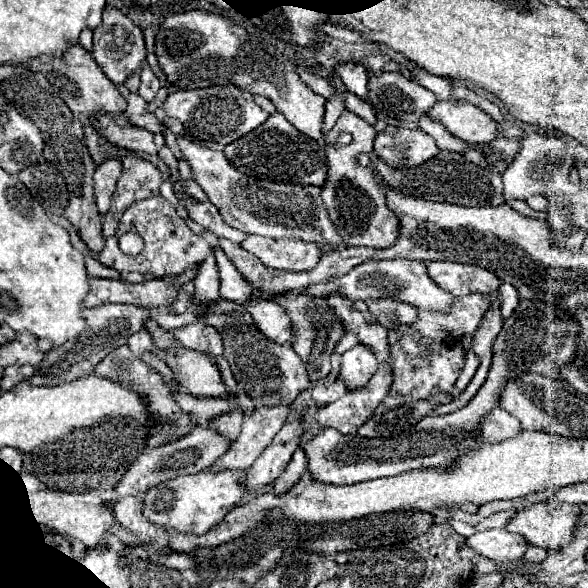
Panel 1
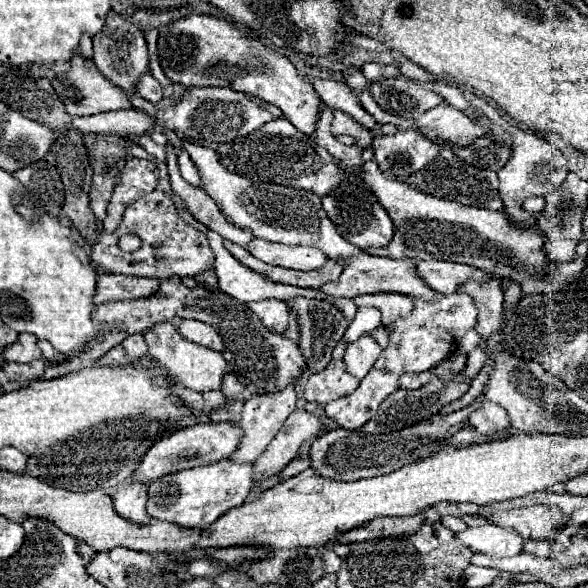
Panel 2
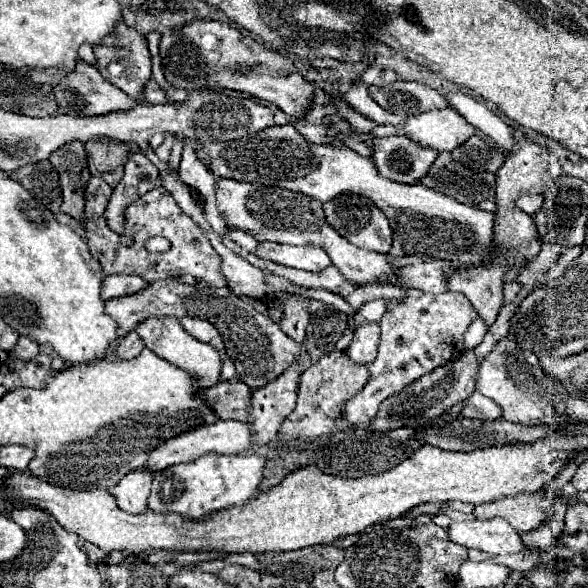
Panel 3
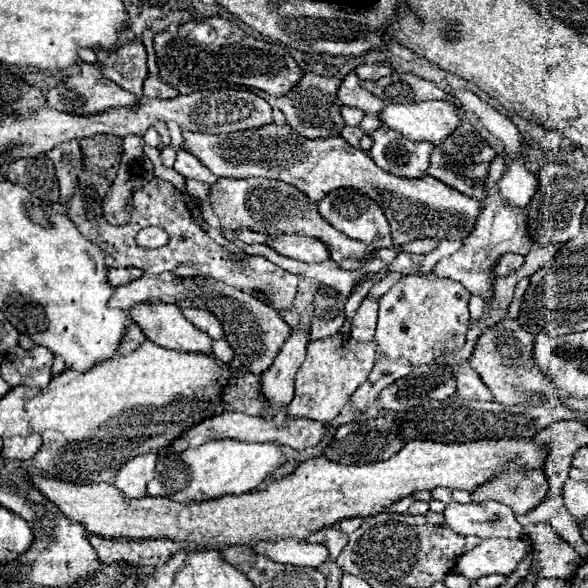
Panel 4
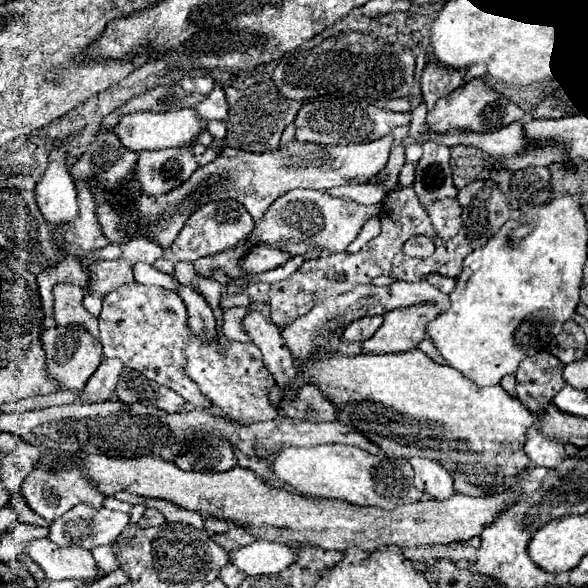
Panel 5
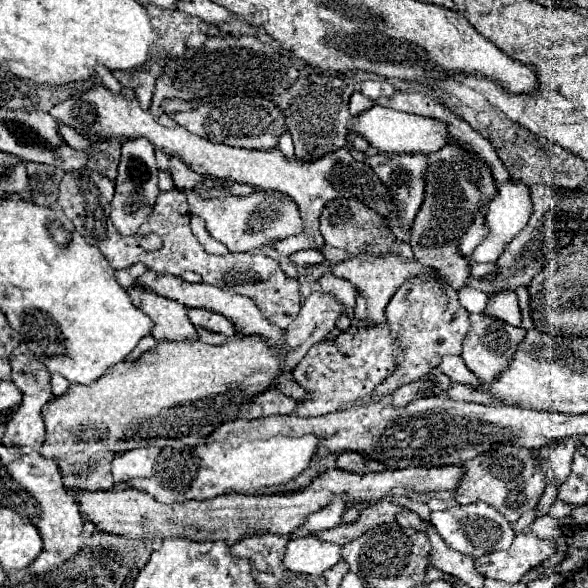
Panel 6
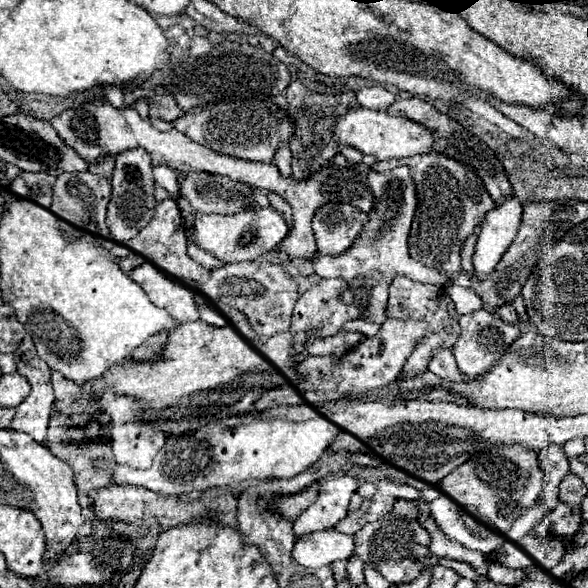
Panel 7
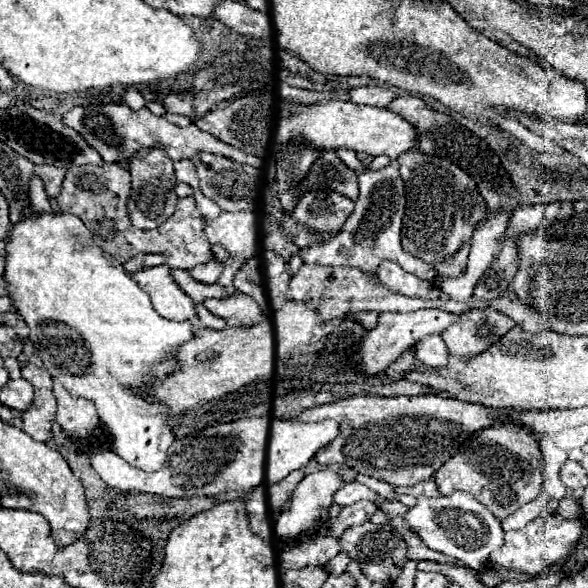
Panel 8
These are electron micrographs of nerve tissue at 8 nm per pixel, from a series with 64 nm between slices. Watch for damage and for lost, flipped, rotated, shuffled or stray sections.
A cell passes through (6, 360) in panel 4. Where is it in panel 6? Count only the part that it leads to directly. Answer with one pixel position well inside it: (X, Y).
(26, 431)

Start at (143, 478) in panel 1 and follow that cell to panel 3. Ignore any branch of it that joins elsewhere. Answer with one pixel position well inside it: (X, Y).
(226, 437)

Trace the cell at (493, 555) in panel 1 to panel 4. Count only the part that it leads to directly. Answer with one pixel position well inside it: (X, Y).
(492, 520)

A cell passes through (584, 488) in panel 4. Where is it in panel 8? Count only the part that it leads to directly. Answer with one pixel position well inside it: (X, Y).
(574, 476)

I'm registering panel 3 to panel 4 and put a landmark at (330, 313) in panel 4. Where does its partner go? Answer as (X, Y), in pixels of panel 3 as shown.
(332, 322)

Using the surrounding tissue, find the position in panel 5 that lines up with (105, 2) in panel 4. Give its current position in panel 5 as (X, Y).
(464, 13)

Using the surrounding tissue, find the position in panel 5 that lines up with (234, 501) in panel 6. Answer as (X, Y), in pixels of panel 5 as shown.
(332, 503)

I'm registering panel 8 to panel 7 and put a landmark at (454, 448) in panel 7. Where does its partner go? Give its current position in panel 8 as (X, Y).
(452, 441)

